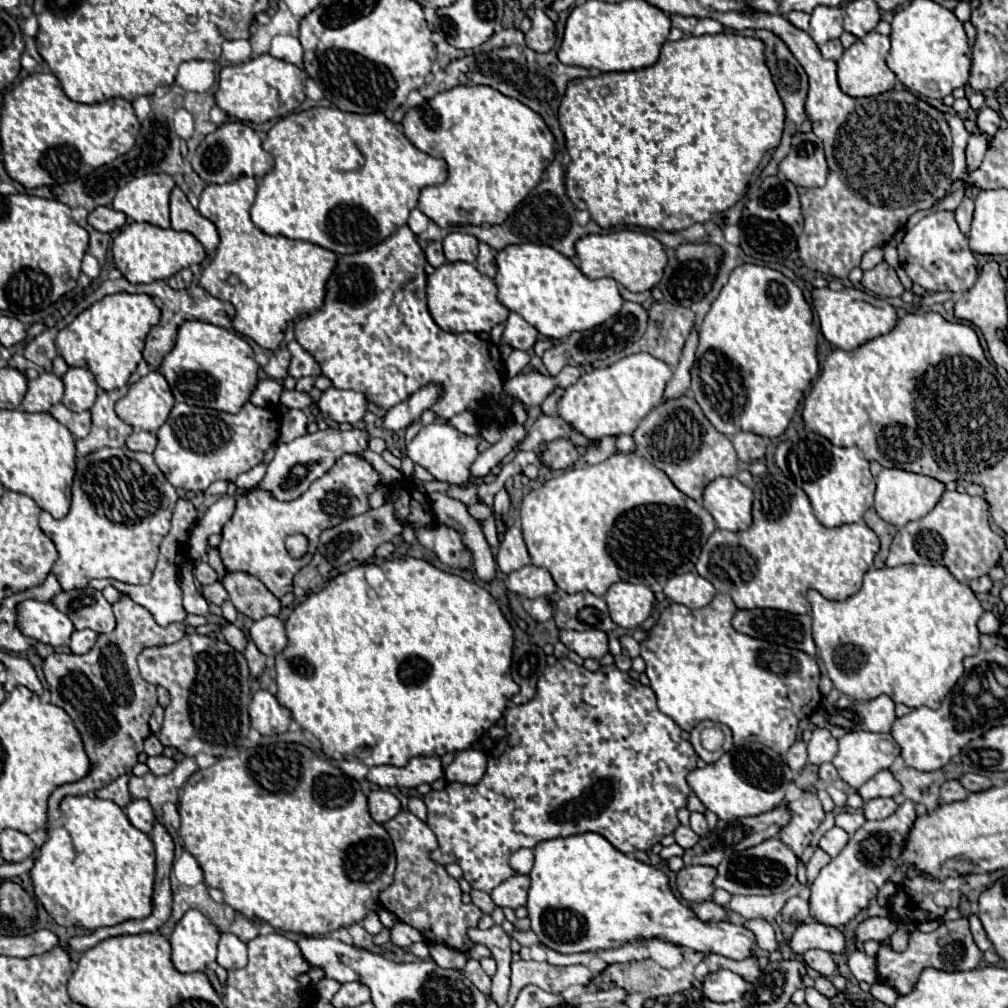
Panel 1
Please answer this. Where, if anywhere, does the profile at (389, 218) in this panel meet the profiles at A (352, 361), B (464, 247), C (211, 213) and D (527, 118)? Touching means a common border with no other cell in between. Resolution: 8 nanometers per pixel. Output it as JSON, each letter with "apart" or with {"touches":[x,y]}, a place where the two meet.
{"A":{"touches":[374,245]},"B":"apart","C":{"touches":[282,235]},"D":{"touches":[428,154]}}

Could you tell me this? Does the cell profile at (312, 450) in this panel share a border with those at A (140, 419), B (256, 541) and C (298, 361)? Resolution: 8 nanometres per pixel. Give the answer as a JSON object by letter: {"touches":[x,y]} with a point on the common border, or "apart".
{"A":"apart","B":{"touches":[311,484]},"C":"apart"}

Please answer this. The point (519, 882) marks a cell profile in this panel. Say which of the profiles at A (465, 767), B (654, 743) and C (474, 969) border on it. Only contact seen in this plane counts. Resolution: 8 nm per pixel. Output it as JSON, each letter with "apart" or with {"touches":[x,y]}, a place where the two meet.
{"A":"apart","B":{"touches":[501,882]},"C":"apart"}

